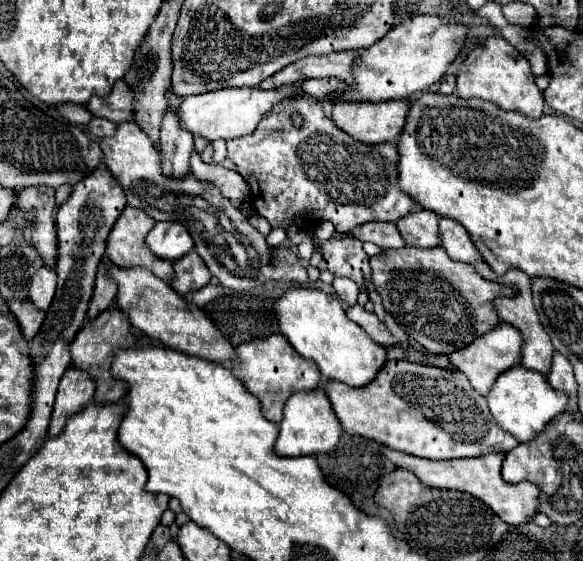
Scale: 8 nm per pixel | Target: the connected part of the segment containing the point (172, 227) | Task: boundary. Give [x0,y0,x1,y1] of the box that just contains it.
[146,221,194,261]

